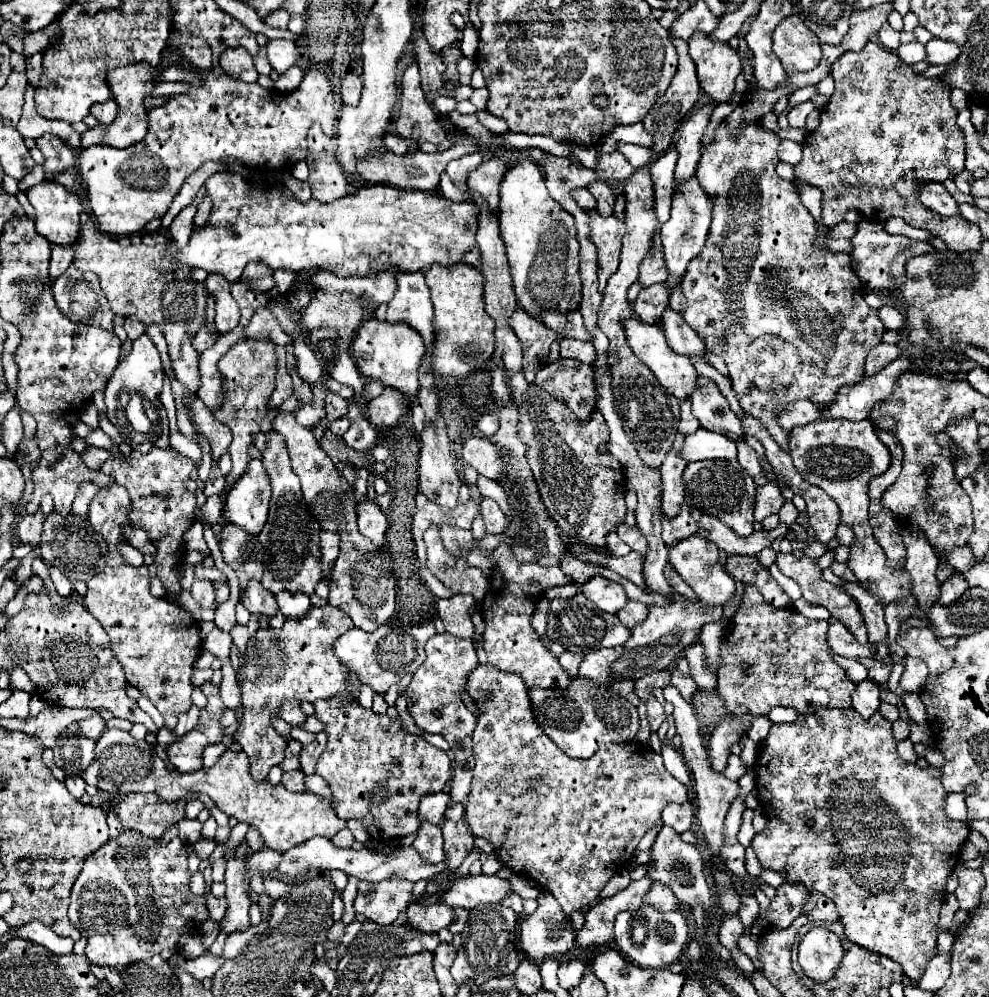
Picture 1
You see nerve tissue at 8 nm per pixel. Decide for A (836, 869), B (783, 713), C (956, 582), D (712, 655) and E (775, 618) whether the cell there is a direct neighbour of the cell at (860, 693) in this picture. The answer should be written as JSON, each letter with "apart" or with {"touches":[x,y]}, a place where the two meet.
{"A":{"touches":[860,715]},"B":"apart","C":"apart","D":"apart","E":{"touches":[851,694]}}

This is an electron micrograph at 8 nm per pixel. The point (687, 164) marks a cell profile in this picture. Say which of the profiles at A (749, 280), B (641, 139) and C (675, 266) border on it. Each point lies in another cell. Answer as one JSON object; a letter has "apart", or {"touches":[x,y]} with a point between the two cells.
{"A":{"touches":[698,162]},"B":"apart","C":{"touches":[684,180]}}

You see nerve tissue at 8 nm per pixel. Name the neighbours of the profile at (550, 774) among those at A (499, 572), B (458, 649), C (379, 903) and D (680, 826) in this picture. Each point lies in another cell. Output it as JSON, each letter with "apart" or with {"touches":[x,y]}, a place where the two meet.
{"A":{"touches":[509,672]},"B":{"touches":[473,757]},"C":"apart","D":{"touches":[669,804]}}

